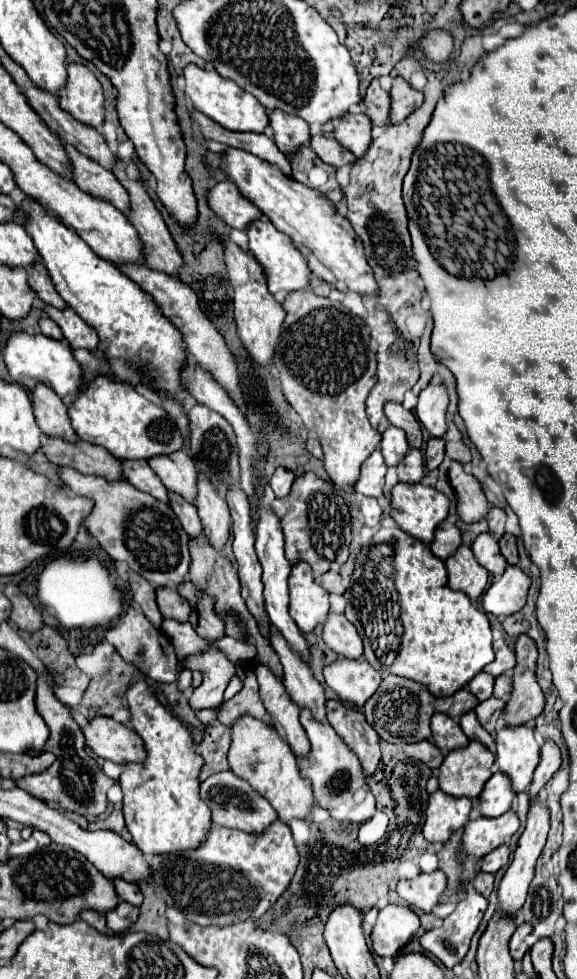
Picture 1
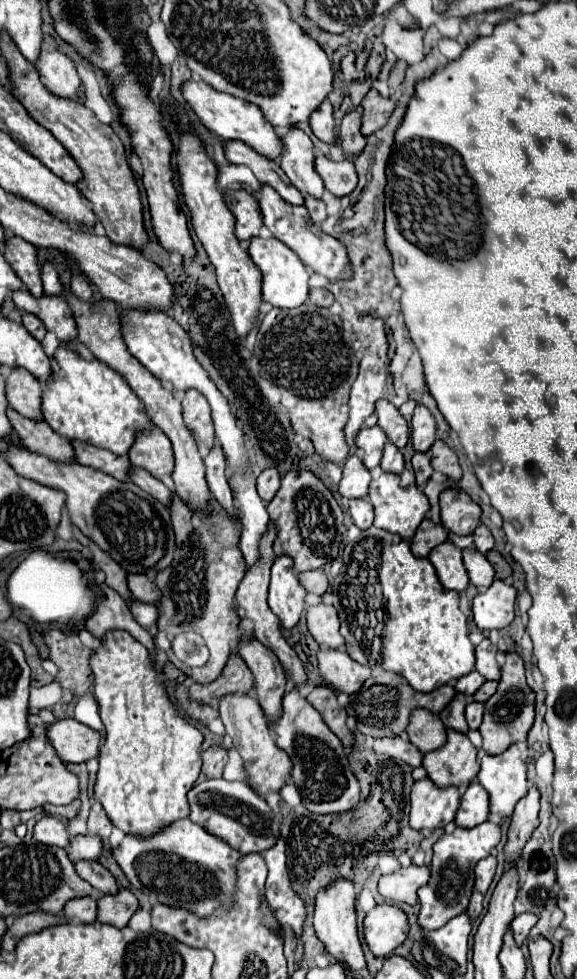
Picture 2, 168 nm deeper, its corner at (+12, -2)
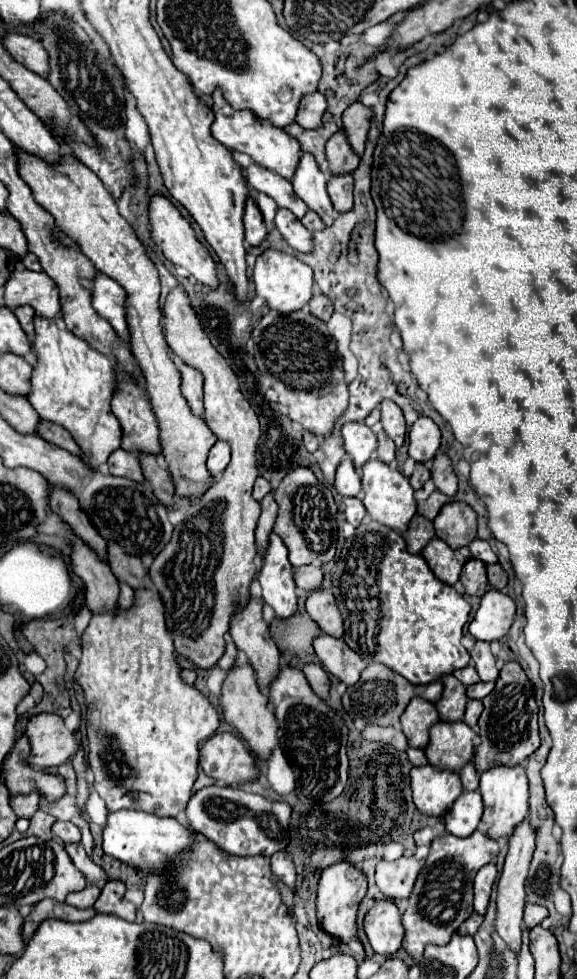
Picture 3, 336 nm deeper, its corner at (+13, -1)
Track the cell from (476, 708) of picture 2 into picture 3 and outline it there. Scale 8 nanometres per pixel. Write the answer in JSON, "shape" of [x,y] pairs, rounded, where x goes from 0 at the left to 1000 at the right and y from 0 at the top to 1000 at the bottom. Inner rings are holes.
{"shape":[[[811,715],[811,721],[808,721],[808,729],[804,729],[804,737],[815,742],[815,744],[825,744],[825,737],[835,729],[835,717],[828,715]]]}

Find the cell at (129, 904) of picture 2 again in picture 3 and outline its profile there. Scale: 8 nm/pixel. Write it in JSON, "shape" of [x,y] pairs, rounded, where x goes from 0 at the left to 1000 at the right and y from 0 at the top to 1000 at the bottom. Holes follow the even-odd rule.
{"shape":[[[187,899],[173,911],[173,917],[163,923],[163,930],[170,934],[198,934],[218,942],[232,942],[236,925],[215,917],[215,911],[218,905],[208,899]]]}

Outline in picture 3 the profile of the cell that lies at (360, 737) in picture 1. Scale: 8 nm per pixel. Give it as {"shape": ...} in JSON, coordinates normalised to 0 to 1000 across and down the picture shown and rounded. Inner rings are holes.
{"shape":[[[530,678],[527,680],[527,688],[537,697],[537,703],[544,705],[548,711],[555,711],[558,715],[568,715],[568,707],[572,707],[572,693],[562,686],[558,680],[551,678]]]}

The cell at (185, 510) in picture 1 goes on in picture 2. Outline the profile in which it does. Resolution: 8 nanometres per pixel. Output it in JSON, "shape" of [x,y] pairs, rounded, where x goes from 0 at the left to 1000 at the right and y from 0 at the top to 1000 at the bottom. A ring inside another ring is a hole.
{"shape":[[[227,477],[224,481],[224,489],[227,493],[241,495],[248,502],[262,504],[269,510],[276,510],[279,514],[286,514],[293,518],[293,512],[296,512],[296,499],[286,497],[276,489],[269,489],[262,483],[241,479],[241,477]]]}

